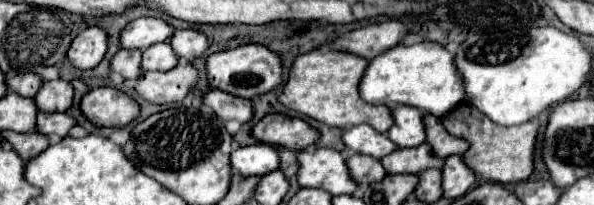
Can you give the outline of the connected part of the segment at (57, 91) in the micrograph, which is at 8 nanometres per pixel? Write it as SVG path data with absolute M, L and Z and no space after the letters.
M65 80L43 82L33 100L41 112L65 112L73 102L73 86Z

